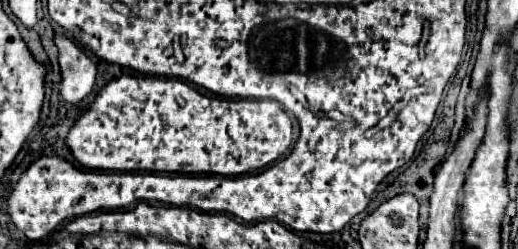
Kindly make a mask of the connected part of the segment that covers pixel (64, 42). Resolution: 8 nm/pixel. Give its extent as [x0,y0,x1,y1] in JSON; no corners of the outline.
[54,35,96,105]

